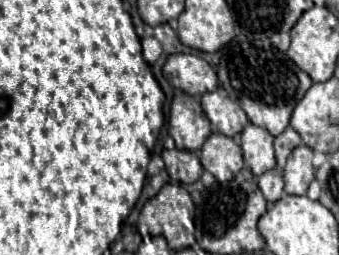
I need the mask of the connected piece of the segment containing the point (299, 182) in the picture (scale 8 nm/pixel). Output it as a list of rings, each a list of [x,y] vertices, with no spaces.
[[[305,144],[295,148],[295,152],[291,152],[283,172],[287,194],[301,196],[307,192],[309,184],[315,180],[315,168],[311,164],[311,158],[313,158],[313,150]]]

